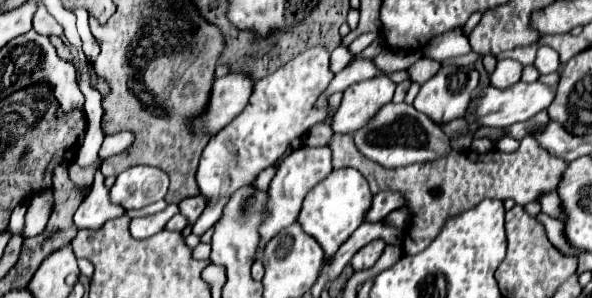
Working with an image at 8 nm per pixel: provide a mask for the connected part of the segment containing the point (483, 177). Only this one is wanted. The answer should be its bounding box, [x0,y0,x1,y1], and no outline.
[327,134,567,254]

